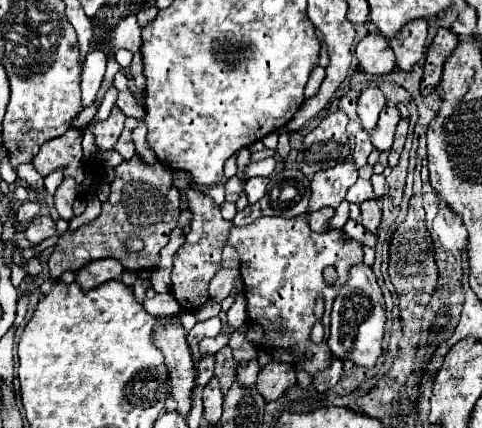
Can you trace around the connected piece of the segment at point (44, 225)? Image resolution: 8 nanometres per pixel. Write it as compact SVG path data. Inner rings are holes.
M35 216L35 218L29 222L27 230L25 230L27 240L29 240L31 244L35 244L35 246L37 246L37 244L43 244L43 242L49 240L53 234L55 234L55 222L53 222L51 216Z

